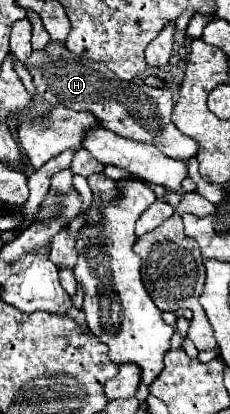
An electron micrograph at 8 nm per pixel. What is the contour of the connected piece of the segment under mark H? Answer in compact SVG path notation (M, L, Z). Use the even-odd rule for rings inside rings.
M49 41L45 49L33 51L25 61L25 67L33 77L37 93L51 105L59 103L73 111L91 113L101 127L123 137L131 137L133 141L155 145L171 159L187 163L191 157L197 155L197 141L183 135L171 123L173 93L167 87L147 87L145 83L137 81L121 81L113 71L109 71L105 63L79 57L71 53L65 43L59 41Z

